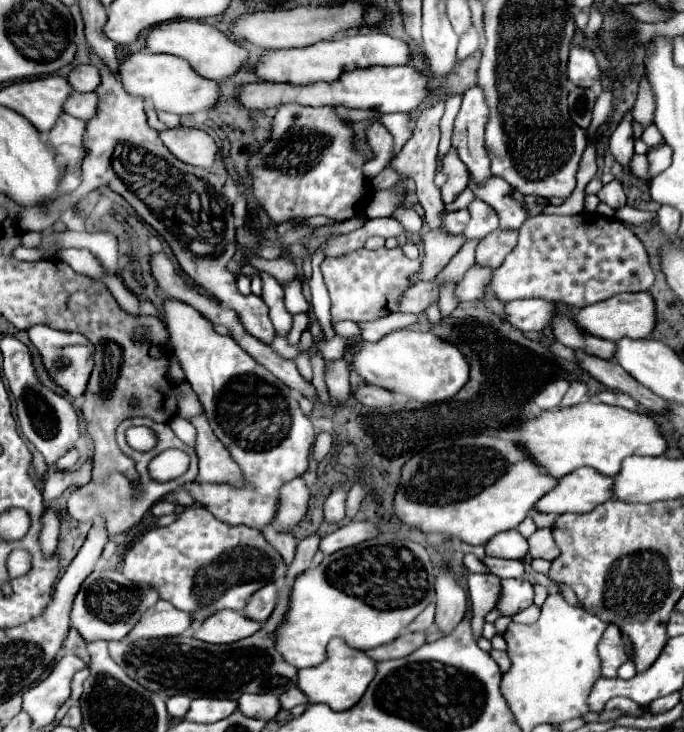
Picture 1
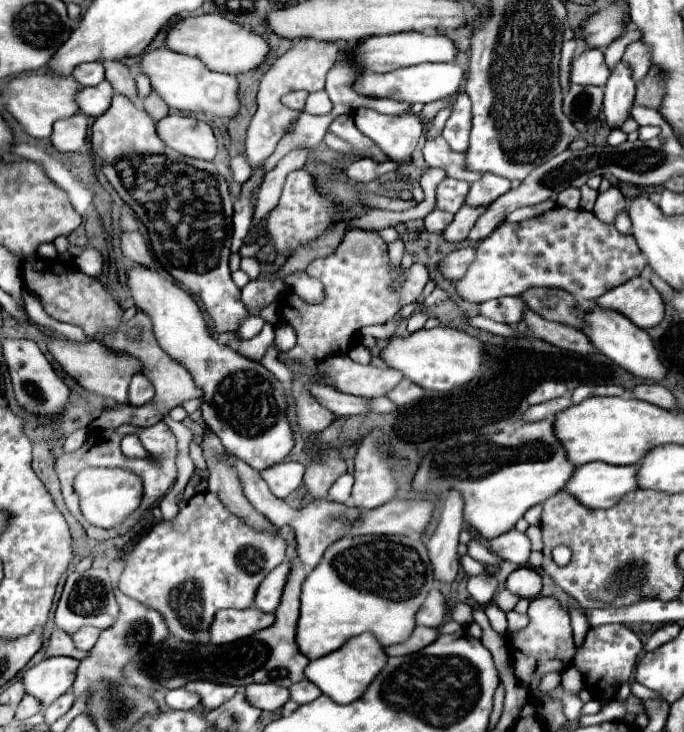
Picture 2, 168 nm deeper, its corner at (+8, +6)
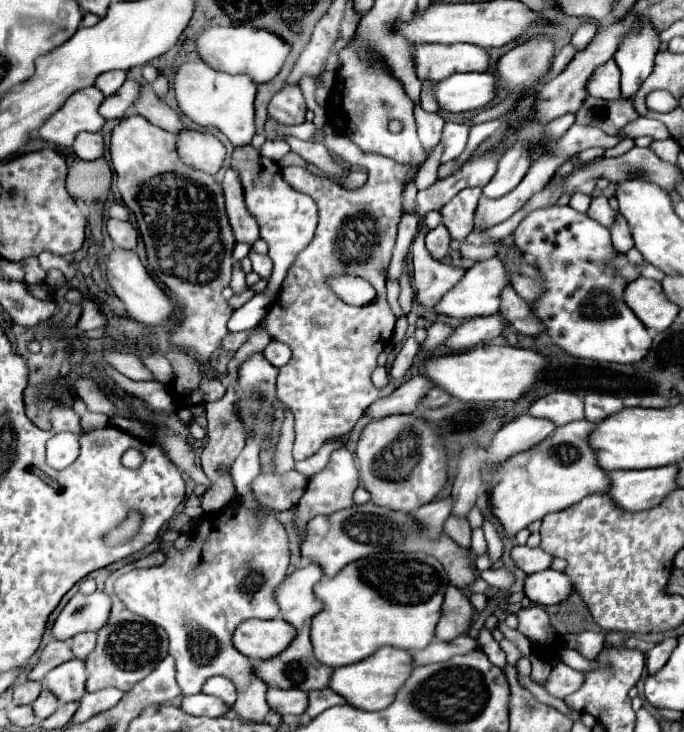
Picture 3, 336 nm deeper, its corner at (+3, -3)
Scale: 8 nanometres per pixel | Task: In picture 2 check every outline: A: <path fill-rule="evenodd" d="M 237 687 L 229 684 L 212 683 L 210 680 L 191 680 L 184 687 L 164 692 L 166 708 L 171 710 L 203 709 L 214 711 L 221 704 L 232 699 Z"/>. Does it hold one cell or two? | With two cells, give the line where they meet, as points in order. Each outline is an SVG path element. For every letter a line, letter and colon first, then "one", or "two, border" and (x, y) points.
A: two, border (182, 687), (196, 694), (200, 700), (200, 707)

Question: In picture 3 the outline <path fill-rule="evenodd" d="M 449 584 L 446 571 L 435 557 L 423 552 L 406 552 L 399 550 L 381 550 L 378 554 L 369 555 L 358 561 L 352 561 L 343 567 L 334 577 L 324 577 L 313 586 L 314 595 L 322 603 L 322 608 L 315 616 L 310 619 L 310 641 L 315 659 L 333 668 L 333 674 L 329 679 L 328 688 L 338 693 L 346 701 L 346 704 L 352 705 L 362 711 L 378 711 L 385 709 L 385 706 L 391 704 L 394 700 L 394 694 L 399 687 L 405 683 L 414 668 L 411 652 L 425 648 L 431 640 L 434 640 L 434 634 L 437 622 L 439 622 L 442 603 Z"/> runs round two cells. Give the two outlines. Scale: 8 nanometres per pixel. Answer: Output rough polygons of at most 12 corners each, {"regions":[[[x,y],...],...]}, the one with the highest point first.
{"regions":[[[381,550],[313,586],[315,659],[425,648],[449,584]],[[384,645],[336,667],[328,688],[378,711],[413,668],[410,651]]]}

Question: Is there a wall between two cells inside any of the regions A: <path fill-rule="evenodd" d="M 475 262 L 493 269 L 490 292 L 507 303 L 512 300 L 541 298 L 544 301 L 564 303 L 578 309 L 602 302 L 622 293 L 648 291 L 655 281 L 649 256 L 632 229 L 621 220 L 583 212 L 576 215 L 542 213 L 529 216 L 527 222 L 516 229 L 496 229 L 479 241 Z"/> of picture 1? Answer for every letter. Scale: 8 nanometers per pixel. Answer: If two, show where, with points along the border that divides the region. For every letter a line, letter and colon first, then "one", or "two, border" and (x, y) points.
A: two, border (519, 231), (514, 247), (505, 256), (503, 261), (493, 269)

